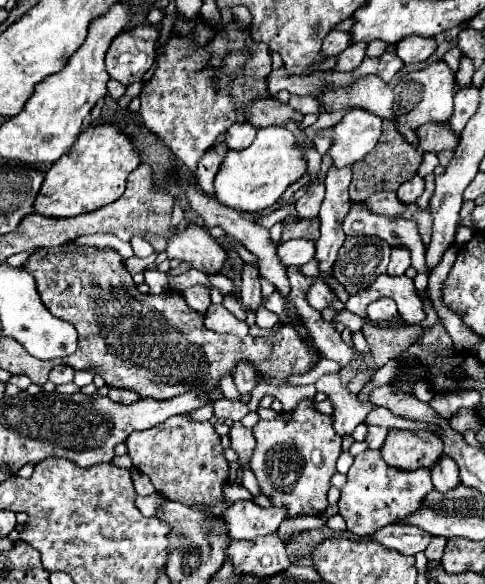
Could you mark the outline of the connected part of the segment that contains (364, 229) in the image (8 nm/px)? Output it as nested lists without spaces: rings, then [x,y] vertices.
[[[352,202],[342,228],[346,236],[378,236],[392,246],[408,246],[412,254],[412,266],[417,272],[415,288],[424,290],[428,286],[428,270],[424,270],[424,246],[414,220],[372,214],[364,202]]]

